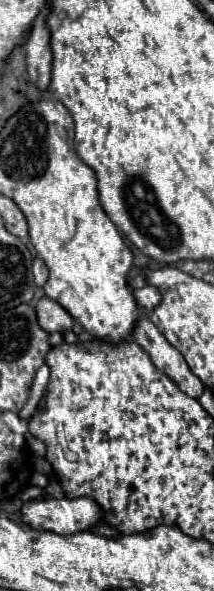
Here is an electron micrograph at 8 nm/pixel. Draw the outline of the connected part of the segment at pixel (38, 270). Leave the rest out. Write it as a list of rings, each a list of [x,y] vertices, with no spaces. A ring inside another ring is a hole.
[[[39,256],[33,258],[33,276],[35,276],[35,284],[37,286],[43,286],[47,282],[47,276],[49,276],[47,266],[45,266],[45,262]]]

